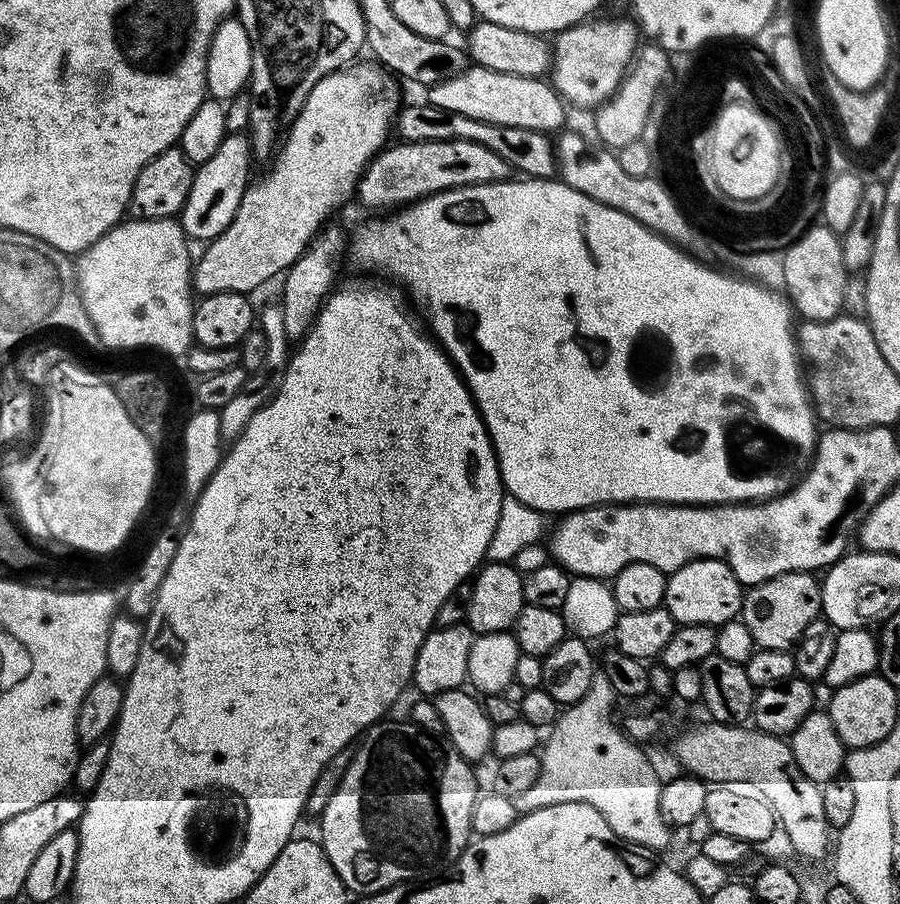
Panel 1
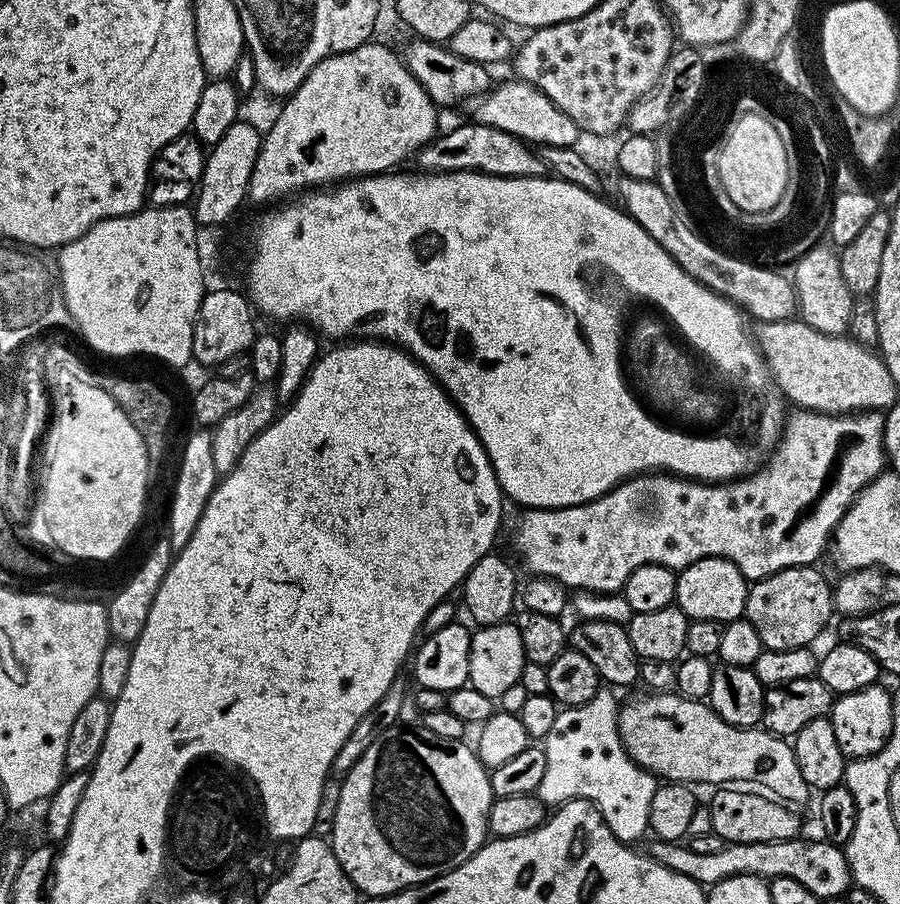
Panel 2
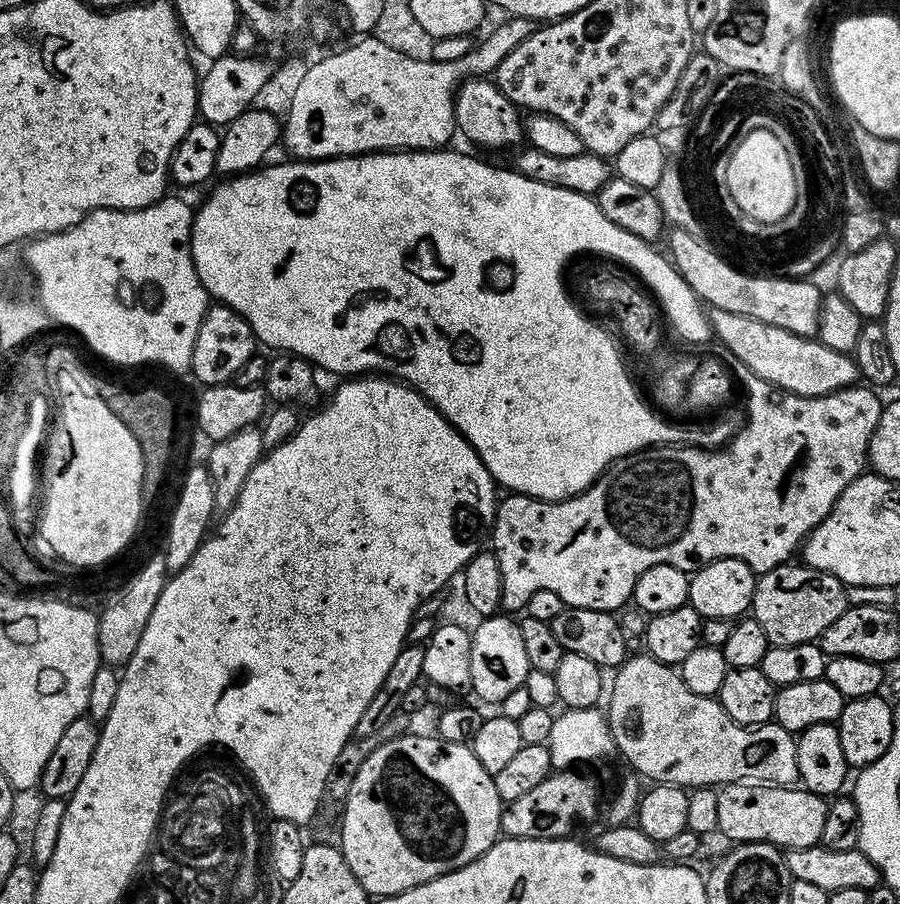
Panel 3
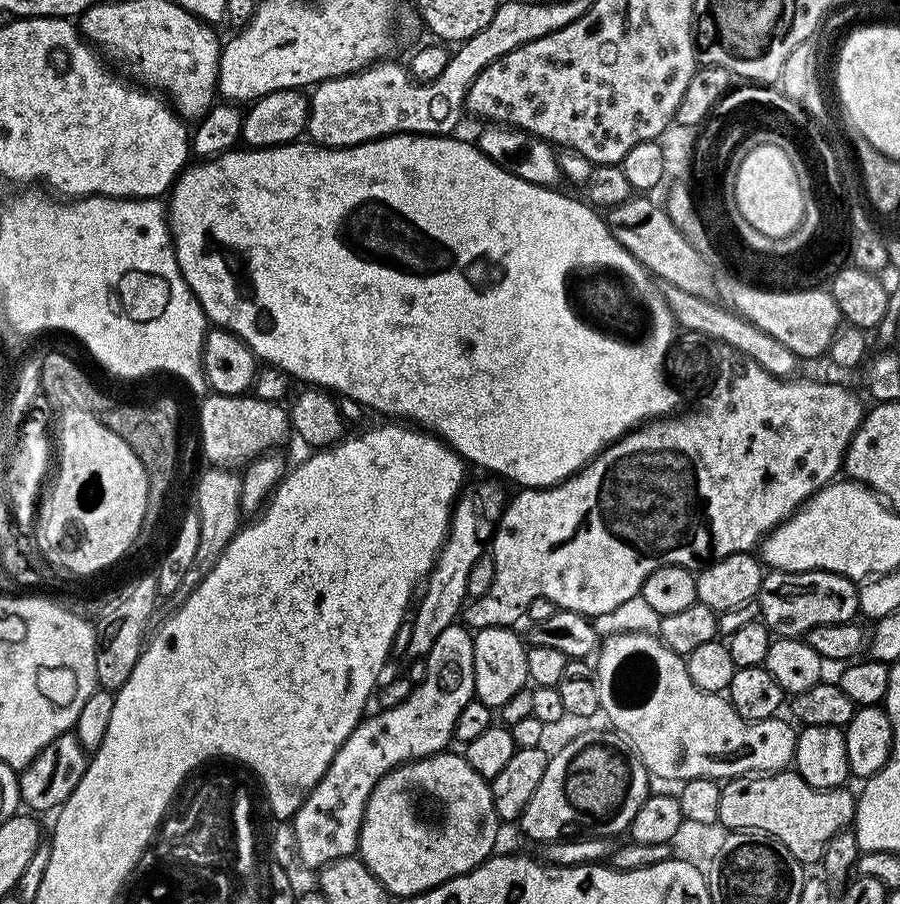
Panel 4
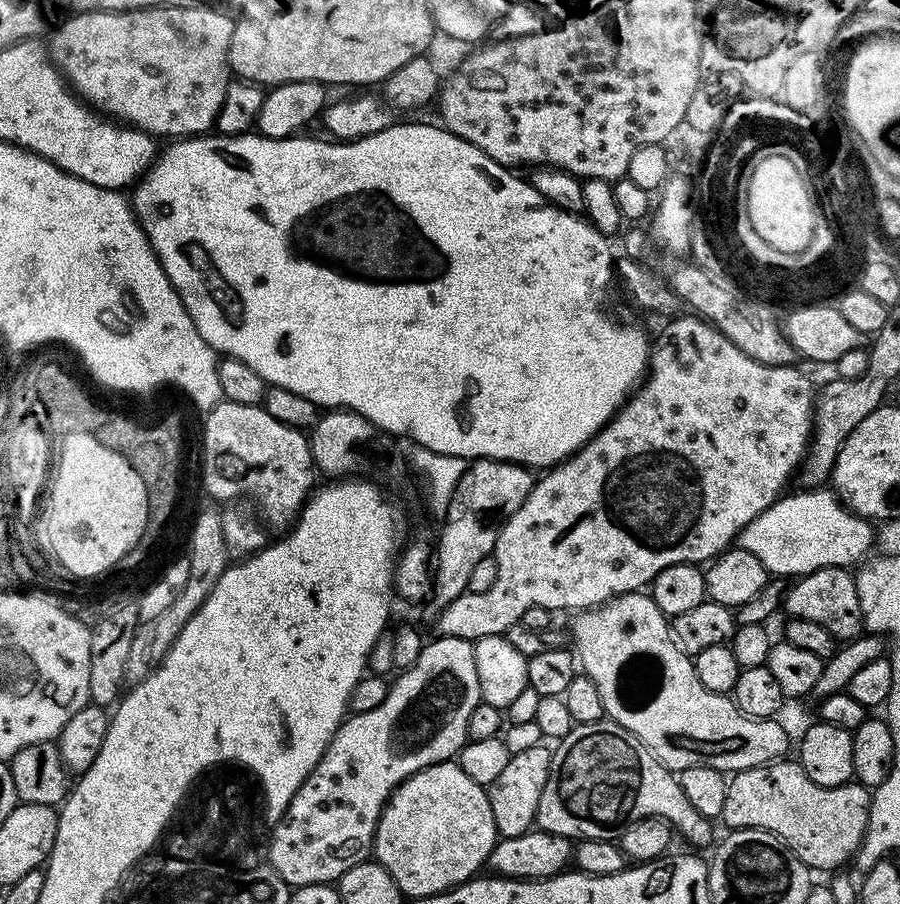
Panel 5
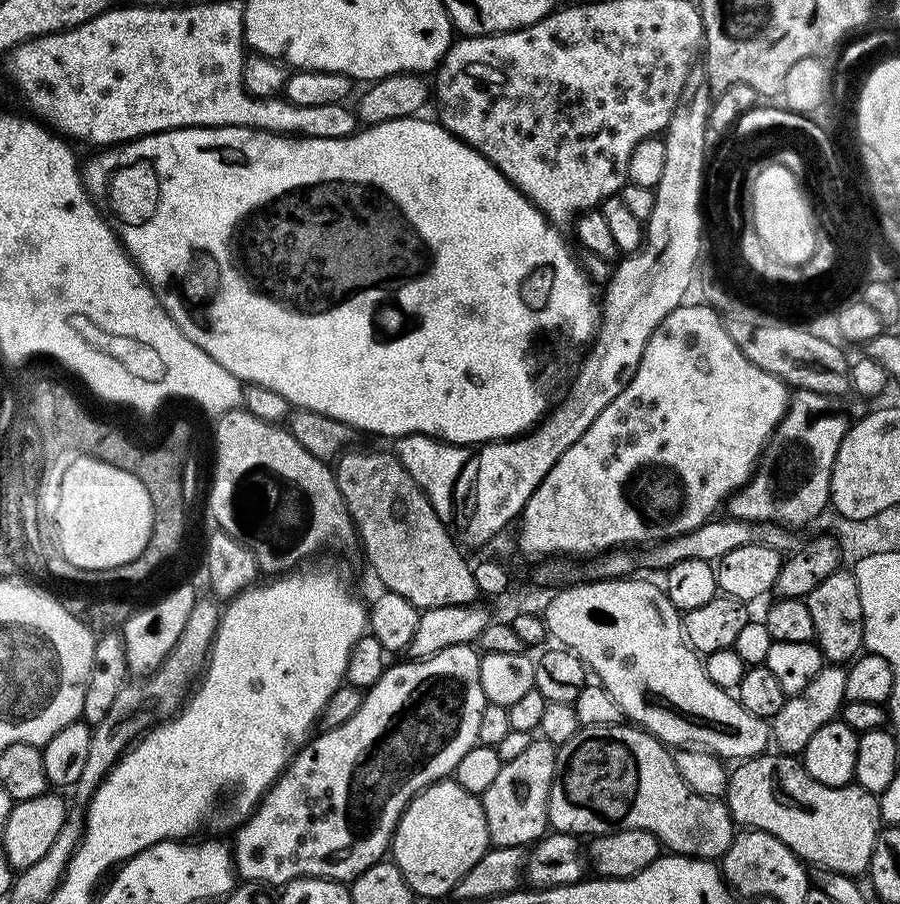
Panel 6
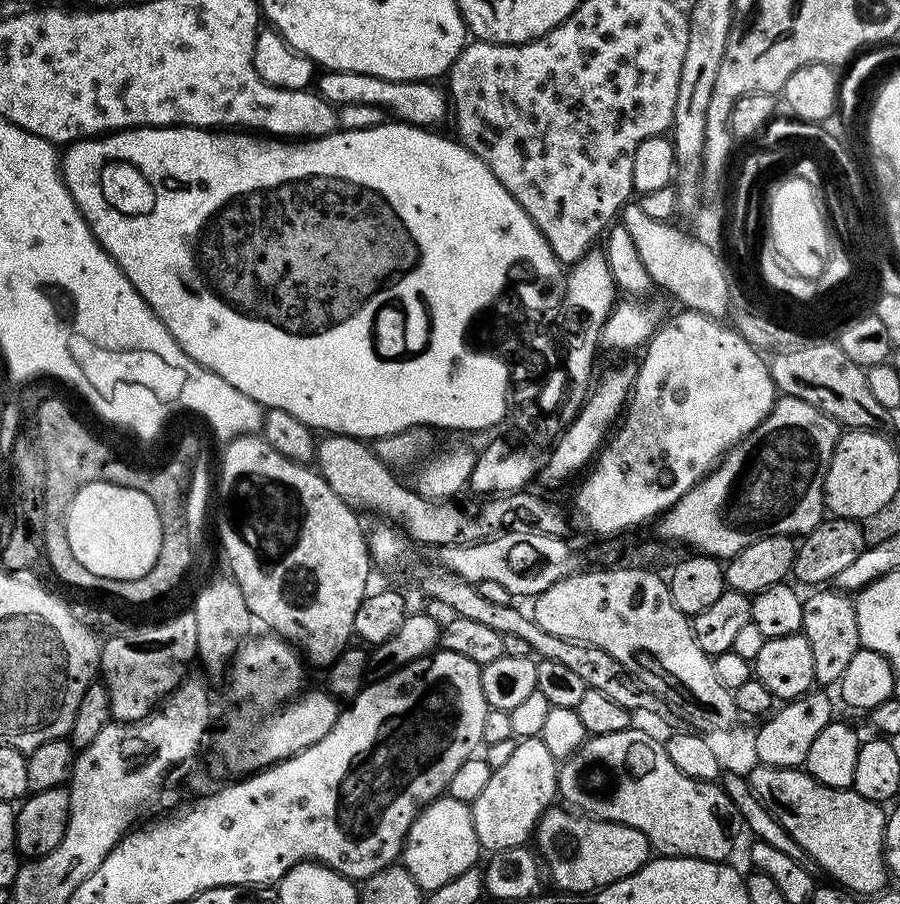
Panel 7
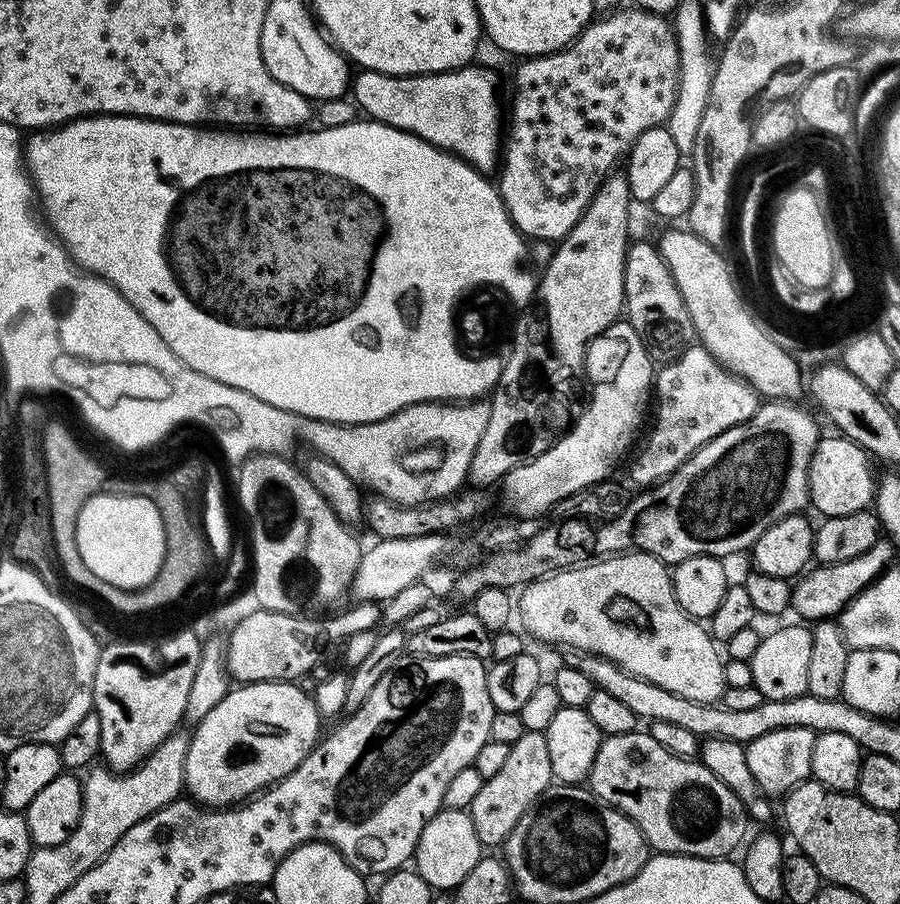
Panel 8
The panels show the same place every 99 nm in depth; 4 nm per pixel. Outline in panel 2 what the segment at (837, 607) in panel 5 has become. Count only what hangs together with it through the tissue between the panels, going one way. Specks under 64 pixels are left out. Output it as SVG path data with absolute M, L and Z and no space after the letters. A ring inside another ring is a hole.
M805 566L802 568L783 568L769 576L763 576L755 581L748 589L744 616L758 630L758 638L762 638L767 650L794 650L795 648L809 647L820 636L820 631L828 624L828 619L834 615L833 585L822 573L819 567Z

